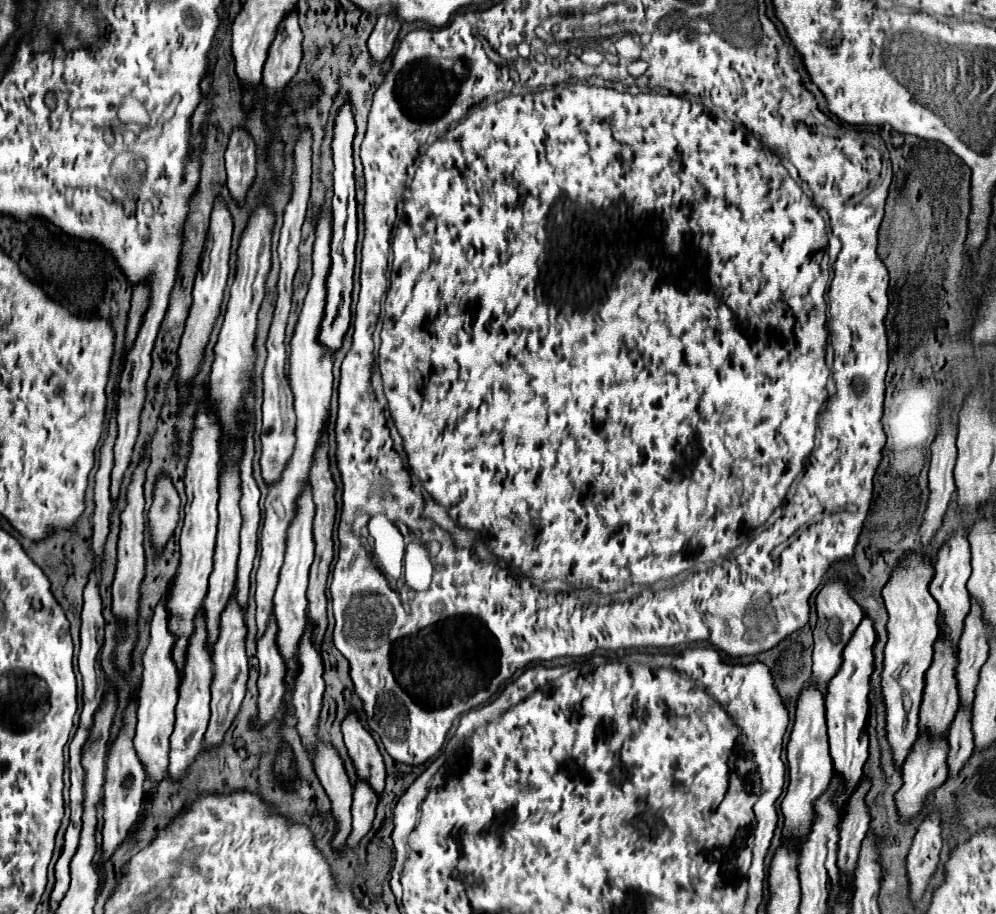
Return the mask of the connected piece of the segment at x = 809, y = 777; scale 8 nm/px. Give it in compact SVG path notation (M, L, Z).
M807 682L807 686L801 690L797 700L797 714L793 732L787 744L787 760L789 760L789 792L781 802L781 810L785 816L785 828L783 836L793 836L799 842L807 836L813 820L813 802L819 798L821 792L831 782L833 776L833 760L829 754L829 736L827 736L827 724L825 724L825 694L813 684Z

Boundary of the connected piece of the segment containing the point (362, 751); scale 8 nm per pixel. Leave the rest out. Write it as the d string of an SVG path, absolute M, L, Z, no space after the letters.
M355 710L347 712L347 716L341 724L341 732L345 738L345 746L349 750L349 756L353 758L353 764L357 768L357 776L367 780L379 796L385 786L383 756L381 756L373 736L363 728L359 714Z

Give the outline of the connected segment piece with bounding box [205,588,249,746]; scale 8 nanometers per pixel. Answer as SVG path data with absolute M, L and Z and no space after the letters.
M233 588L229 602L219 618L219 638L213 644L213 672L215 672L213 684L211 684L213 698L211 698L211 720L205 734L205 742L209 746L215 746L223 740L223 734L227 732L233 718L237 716L241 700L245 696L245 684L249 676L249 658L245 652L245 638L247 638L245 616L243 616L243 608L237 602L237 588Z

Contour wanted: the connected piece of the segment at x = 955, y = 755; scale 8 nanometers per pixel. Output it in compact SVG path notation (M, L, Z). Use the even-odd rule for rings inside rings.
M961 706L955 714L955 720L949 728L949 774L957 774L967 758L973 754L973 728L971 728L973 710L969 706Z

